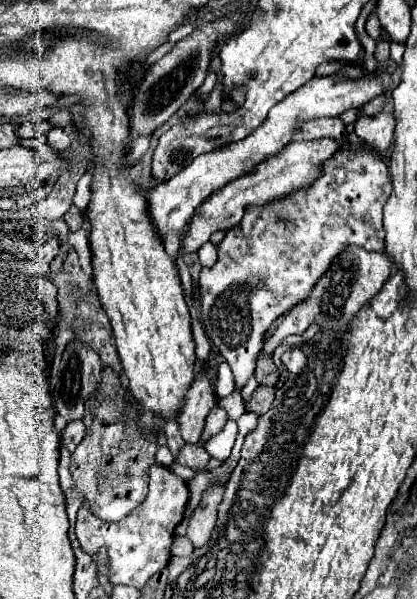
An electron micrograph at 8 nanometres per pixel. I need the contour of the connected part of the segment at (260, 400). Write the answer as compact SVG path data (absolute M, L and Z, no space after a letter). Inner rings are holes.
M258 387L254 391L252 399L250 399L250 411L258 413L258 415L264 415L270 409L272 401L274 401L274 393L276 391L272 387Z

